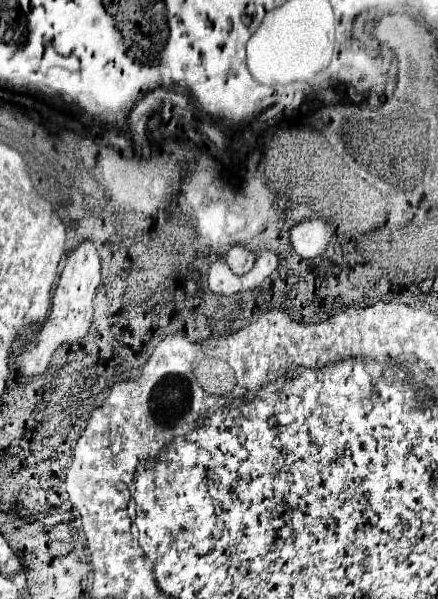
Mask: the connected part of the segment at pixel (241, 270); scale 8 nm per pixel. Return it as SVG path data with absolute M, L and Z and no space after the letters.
M233 246L227 252L227 264L233 270L233 274L239 274L241 276L241 274L247 274L253 268L255 256L249 250L245 250L243 246Z

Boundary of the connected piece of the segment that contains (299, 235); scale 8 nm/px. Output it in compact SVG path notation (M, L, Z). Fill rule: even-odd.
M323 220L301 222L291 230L291 244L295 252L303 258L317 258L325 252L325 246L331 238L331 228Z

